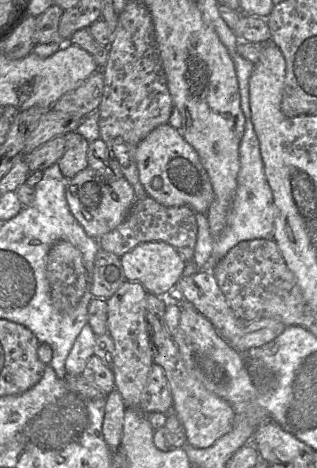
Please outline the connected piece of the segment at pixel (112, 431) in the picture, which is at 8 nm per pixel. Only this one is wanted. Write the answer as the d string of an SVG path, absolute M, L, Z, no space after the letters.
M114 390L106 398L105 415L102 425L104 440L113 452L117 451L123 433L126 405L121 394Z

